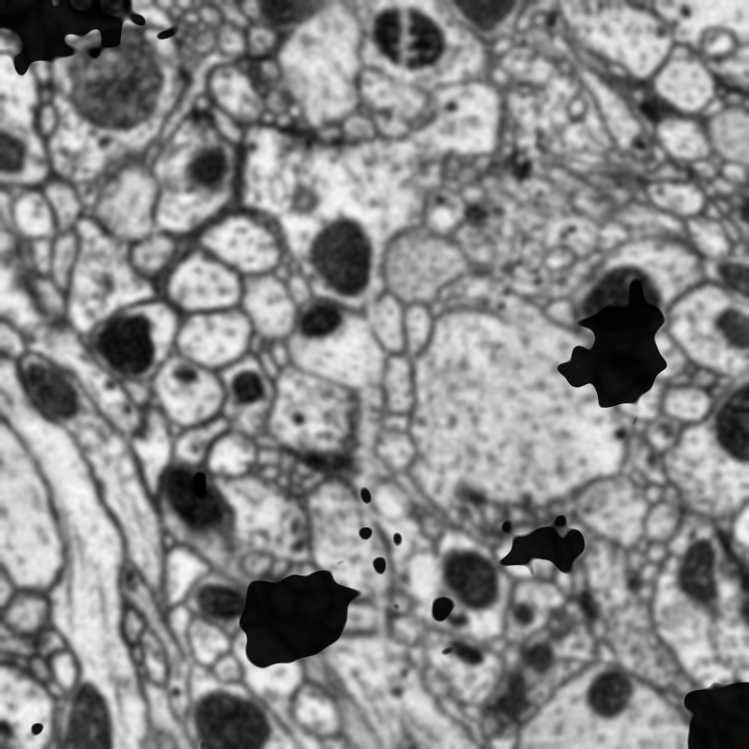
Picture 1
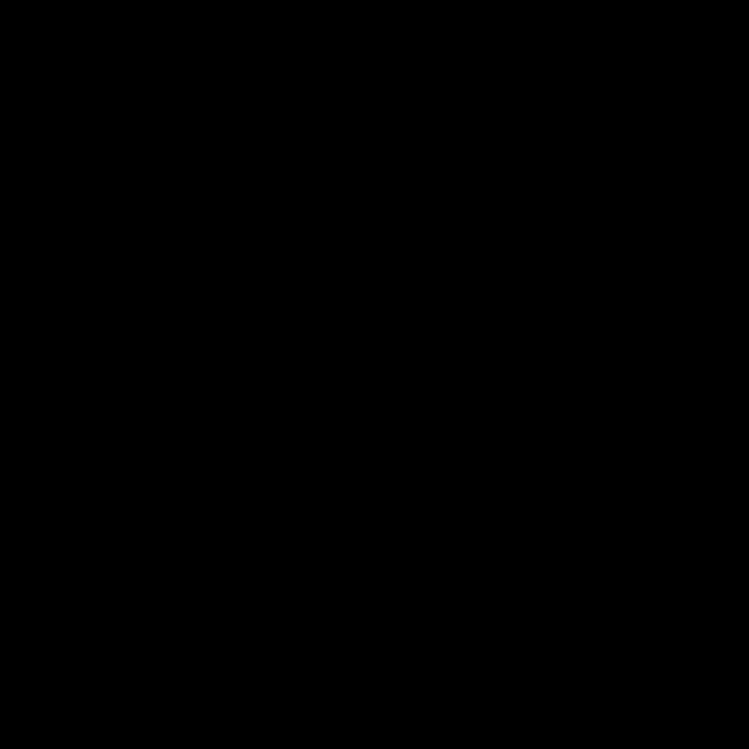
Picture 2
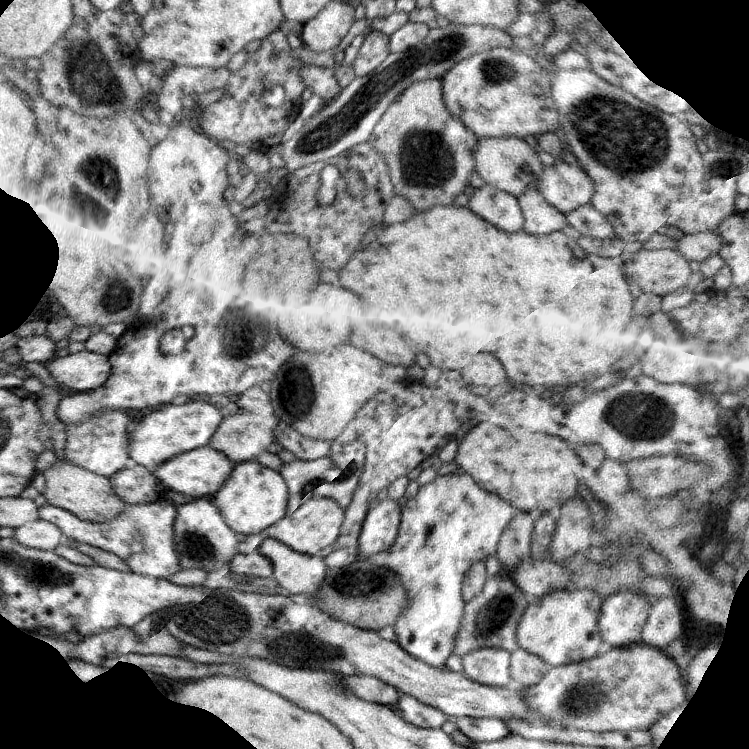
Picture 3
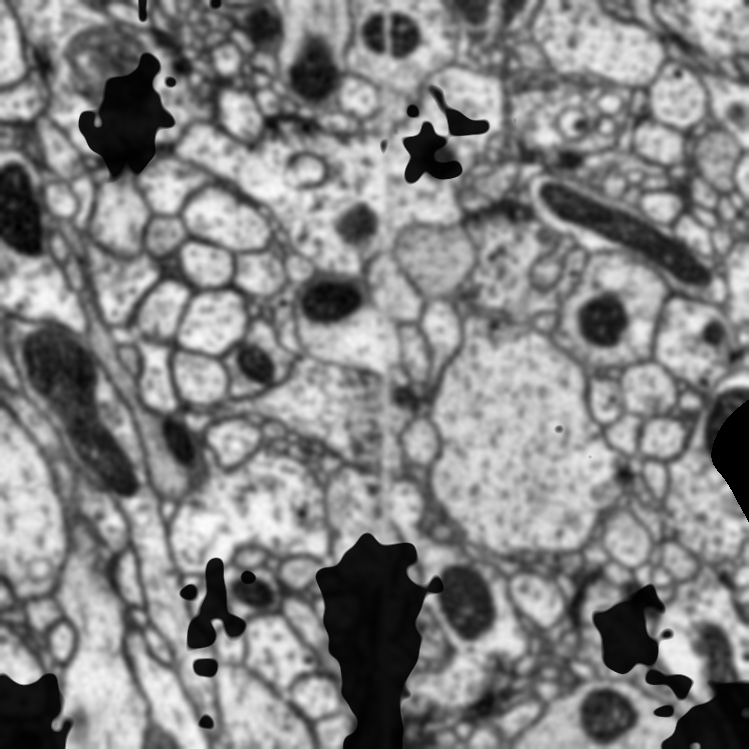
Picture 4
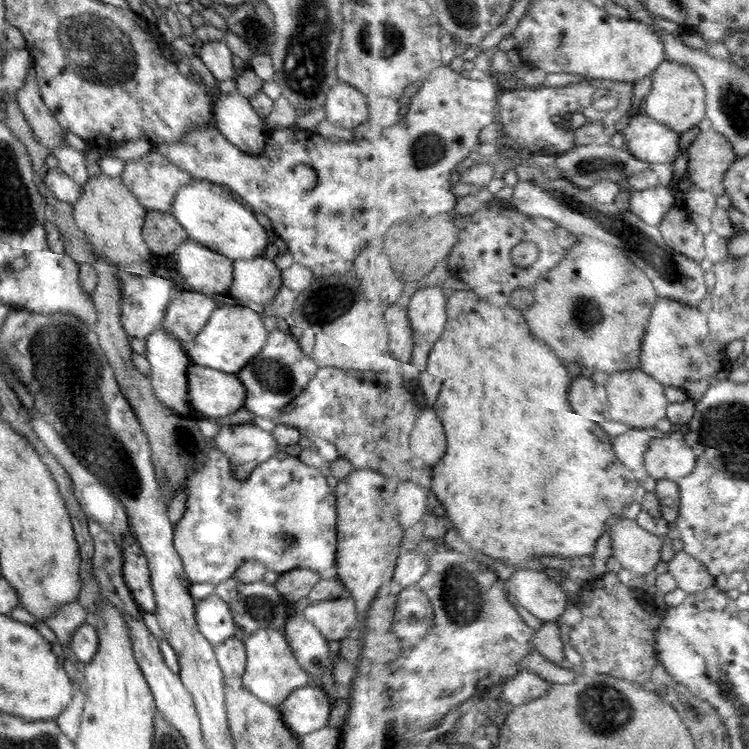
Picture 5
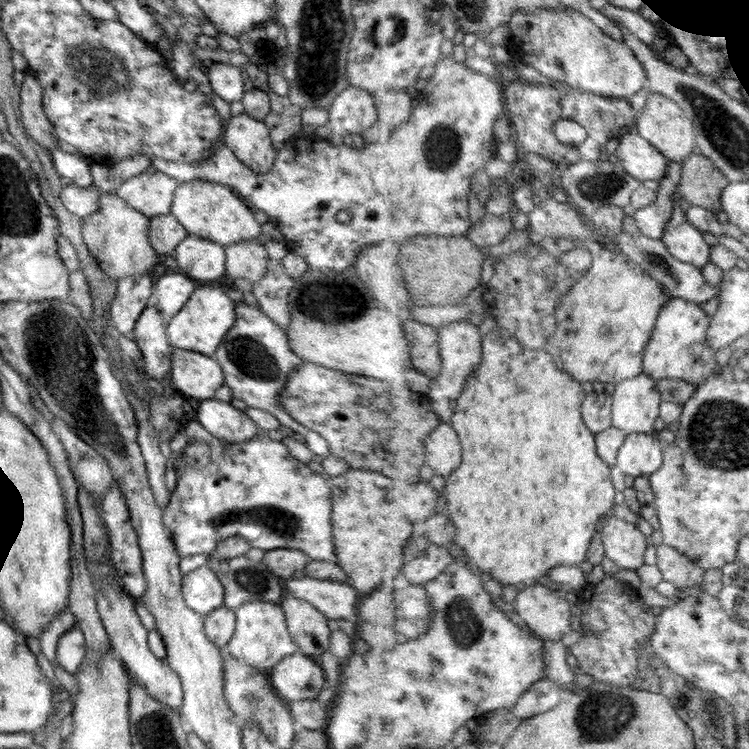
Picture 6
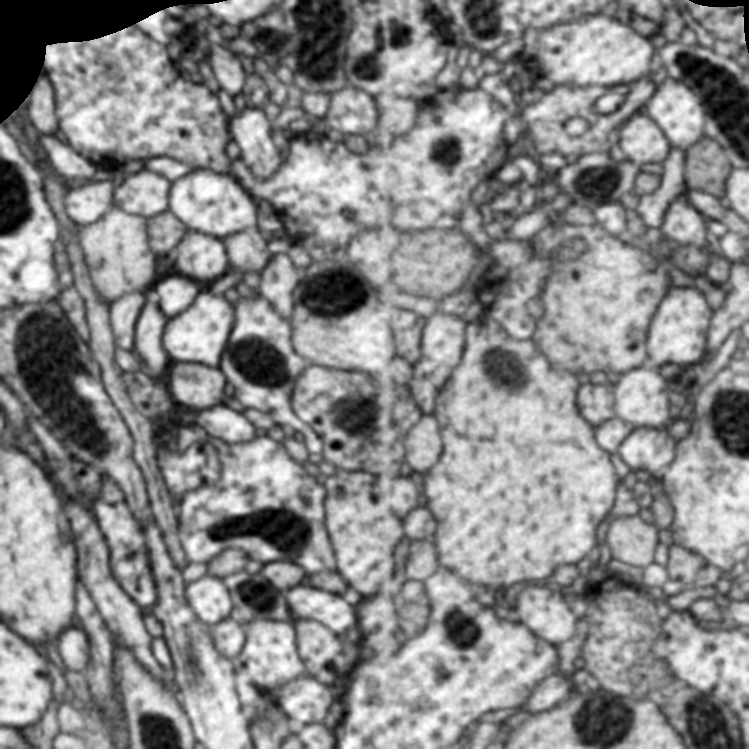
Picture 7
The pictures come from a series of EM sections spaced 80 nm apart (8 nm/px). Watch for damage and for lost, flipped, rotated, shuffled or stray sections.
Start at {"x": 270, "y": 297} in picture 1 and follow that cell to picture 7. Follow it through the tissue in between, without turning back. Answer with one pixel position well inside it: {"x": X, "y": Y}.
{"x": 246, "y": 251}

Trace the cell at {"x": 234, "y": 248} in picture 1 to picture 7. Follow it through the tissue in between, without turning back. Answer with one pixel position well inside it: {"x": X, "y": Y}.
{"x": 210, "y": 203}

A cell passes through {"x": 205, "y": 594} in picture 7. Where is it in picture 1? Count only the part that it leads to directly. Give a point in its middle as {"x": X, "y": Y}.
{"x": 206, "y": 643}

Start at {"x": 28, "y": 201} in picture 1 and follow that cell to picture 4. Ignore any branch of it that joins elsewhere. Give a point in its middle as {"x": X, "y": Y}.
{"x": 60, "y": 203}

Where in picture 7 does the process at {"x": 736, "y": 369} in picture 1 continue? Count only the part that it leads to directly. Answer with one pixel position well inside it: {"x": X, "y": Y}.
{"x": 679, "y": 335}

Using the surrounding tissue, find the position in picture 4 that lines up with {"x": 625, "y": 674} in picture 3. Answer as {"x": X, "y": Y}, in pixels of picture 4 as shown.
{"x": 283, "y": 729}

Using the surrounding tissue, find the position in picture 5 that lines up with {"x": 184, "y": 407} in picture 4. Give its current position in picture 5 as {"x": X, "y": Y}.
{"x": 198, "y": 417}

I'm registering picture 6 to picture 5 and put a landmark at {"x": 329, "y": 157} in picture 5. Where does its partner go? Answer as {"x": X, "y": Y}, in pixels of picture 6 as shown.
{"x": 335, "y": 159}

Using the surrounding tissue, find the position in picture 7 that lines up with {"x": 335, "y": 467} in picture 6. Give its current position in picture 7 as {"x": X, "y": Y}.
{"x": 329, "y": 466}

